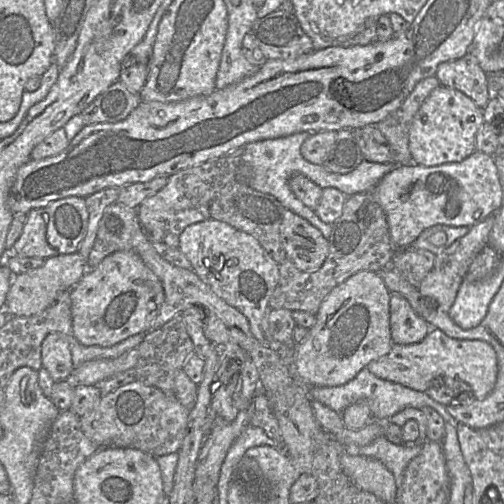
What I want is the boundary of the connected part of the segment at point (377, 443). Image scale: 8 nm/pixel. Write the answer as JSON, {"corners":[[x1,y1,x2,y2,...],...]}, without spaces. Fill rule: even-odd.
{"corners":[[379,436,365,446,342,445,343,451,353,456,366,456,379,460,393,474,397,488,401,485,408,463,416,457,422,448,418,445,396,445]]}

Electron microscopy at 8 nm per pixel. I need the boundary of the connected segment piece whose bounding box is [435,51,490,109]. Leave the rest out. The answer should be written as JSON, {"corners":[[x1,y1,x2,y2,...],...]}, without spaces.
{"corners":[[471,51,459,59,440,63,435,76,441,85,461,91,481,109,490,100,489,75]]}

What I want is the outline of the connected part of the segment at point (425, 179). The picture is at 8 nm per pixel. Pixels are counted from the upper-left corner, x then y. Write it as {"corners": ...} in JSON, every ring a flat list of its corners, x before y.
{"corners":[[477,150,460,162,431,167,414,162,396,165,372,194,386,215,390,238,397,249,411,246,425,229,438,224,473,227,493,215,502,203,495,156]]}

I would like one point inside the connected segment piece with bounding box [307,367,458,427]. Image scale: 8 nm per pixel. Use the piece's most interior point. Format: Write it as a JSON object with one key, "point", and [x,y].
{"point":[385,398]}

